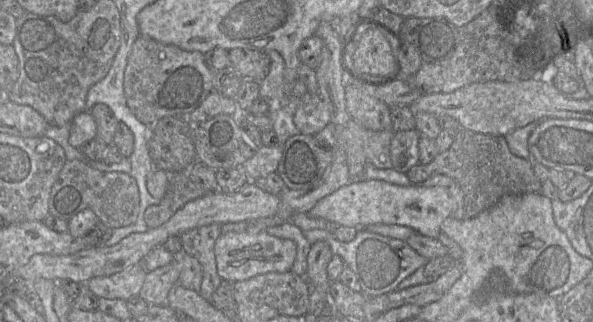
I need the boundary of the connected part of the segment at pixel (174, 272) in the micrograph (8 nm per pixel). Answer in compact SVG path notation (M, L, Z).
M175 257L170 264L147 271L139 297L149 305L166 306L170 290L179 285L182 270L181 257Z

